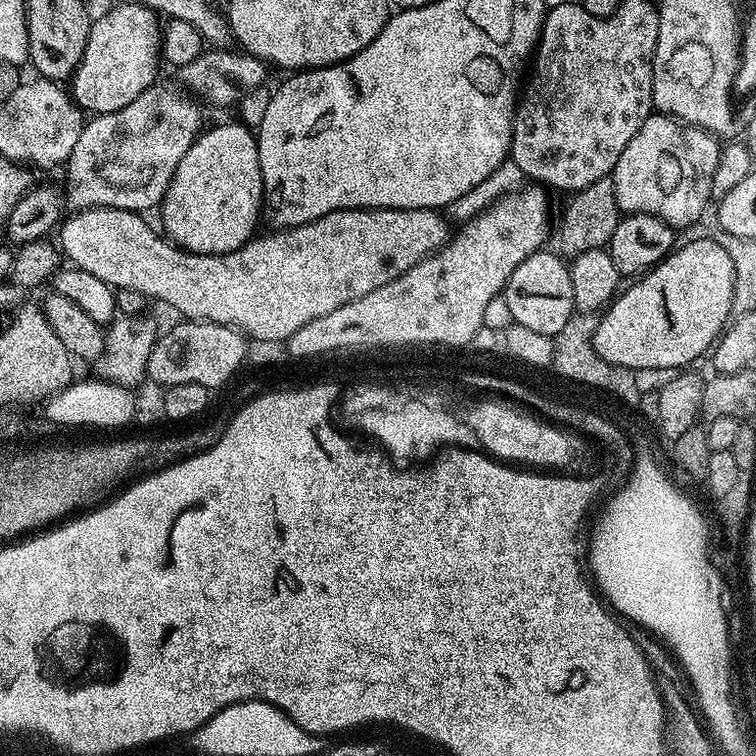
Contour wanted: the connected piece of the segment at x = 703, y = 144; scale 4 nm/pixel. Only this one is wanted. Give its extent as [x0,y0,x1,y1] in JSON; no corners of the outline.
[610,116,721,230]

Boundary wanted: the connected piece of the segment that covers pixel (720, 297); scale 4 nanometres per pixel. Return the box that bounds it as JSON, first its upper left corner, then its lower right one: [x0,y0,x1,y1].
[592,240,734,369]

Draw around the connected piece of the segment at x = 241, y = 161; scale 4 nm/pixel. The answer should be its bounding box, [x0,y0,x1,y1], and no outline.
[158,124,264,256]

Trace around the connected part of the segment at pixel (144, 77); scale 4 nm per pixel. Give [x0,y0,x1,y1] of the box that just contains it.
[70,2,162,114]

